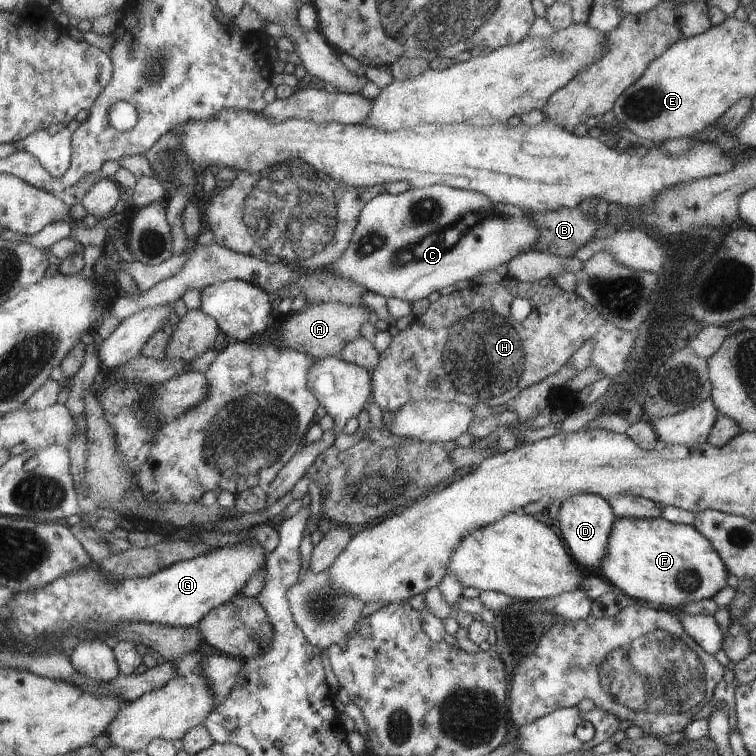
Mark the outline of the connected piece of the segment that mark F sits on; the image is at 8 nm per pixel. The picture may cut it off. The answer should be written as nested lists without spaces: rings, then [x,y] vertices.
[[[617,518],[607,538],[607,554],[603,556],[598,574],[603,575],[621,595],[661,608],[679,608],[697,600],[711,598],[727,584],[727,569],[714,546],[698,530],[688,524],[667,522],[659,518]]]

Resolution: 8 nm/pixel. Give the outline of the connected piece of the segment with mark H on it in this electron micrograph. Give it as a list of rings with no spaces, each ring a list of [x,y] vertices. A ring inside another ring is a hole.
[[[505,277],[503,280],[490,285],[470,284],[468,287],[451,292],[444,296],[439,295],[435,302],[431,303],[427,310],[414,318],[412,322],[401,331],[393,330],[387,350],[382,352],[379,356],[377,366],[373,368],[373,390],[371,390],[372,402],[379,406],[381,411],[399,410],[405,402],[411,400],[438,400],[439,402],[454,402],[463,406],[473,408],[475,404],[485,404],[485,406],[499,406],[500,404],[507,404],[513,396],[517,396],[523,388],[532,385],[533,383],[543,380],[546,376],[557,372],[567,362],[571,354],[579,348],[585,340],[591,338],[596,332],[605,330],[605,319],[591,306],[587,304],[581,296],[573,292],[563,292],[559,289],[552,278],[545,278],[545,280],[534,280],[533,282],[525,282],[517,280],[516,278]],[[515,297],[525,298],[530,305],[530,312],[525,316],[525,319],[519,322],[519,318],[515,318],[515,314],[511,314],[511,306],[515,306]]]

